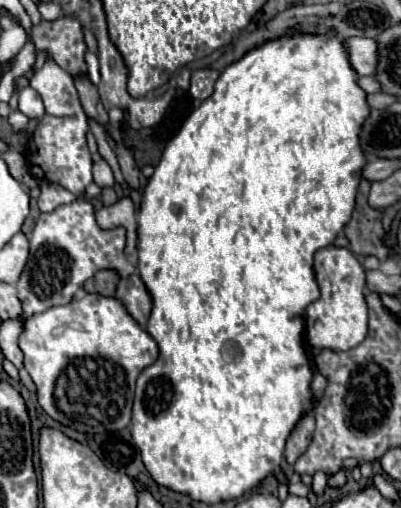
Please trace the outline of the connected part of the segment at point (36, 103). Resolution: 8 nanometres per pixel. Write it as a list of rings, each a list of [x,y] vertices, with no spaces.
[[[27,86],[27,88],[23,88],[23,90],[19,92],[19,110],[21,110],[27,118],[35,118],[35,120],[39,120],[39,118],[45,116],[43,100],[41,100],[41,96],[39,96],[31,86]]]

